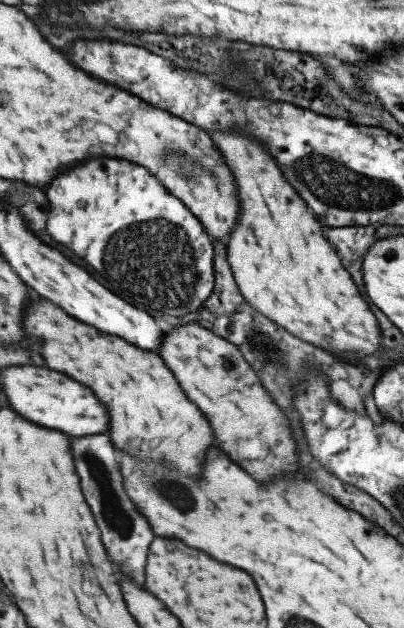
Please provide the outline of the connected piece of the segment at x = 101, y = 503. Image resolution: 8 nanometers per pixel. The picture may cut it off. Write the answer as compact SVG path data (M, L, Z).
M92 434L92 436L72 438L71 442L70 453L74 458L74 470L80 478L82 495L90 506L94 521L100 530L102 544L106 546L110 560L114 562L124 560L124 562L118 562L118 566L132 578L132 582L144 584L144 558L154 534L146 518L138 514L138 510L122 490L123 482L118 472L118 459L114 456L108 436Z

